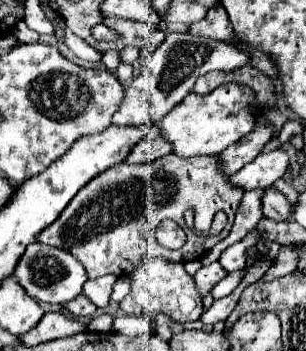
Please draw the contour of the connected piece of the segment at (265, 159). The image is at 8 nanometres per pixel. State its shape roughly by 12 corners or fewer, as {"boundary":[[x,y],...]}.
{"boundary":[[286,150],[262,152],[232,176],[244,190],[268,188],[286,174]]}

